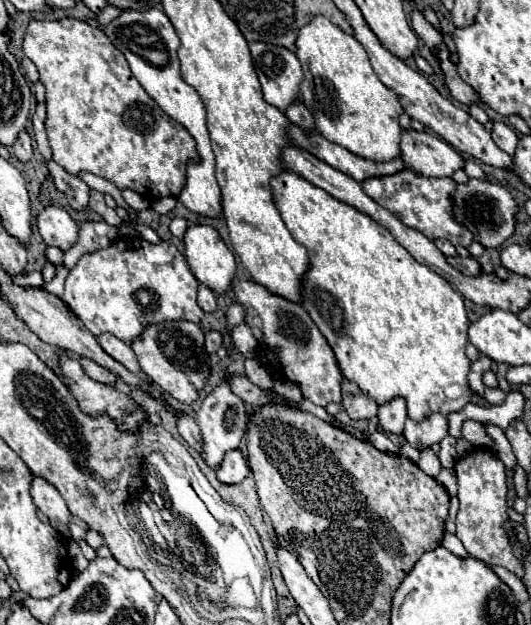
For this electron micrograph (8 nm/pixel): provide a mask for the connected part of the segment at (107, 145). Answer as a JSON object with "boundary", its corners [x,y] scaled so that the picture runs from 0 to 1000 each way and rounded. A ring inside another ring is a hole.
{"boundary":[[[141,29],[58,32],[43,61],[43,83],[70,106],[73,131],[85,138],[85,208],[100,240],[100,256],[111,266],[137,282],[149,275],[171,275],[213,291],[224,304],[247,301],[277,317],[281,326],[307,314],[337,314],[348,294],[352,259],[371,253],[367,224],[269,144],[269,138],[247,118],[235,90],[190,48]]]}

